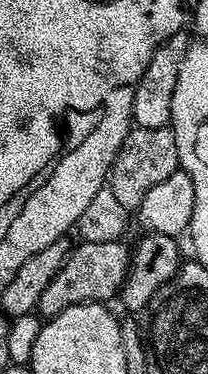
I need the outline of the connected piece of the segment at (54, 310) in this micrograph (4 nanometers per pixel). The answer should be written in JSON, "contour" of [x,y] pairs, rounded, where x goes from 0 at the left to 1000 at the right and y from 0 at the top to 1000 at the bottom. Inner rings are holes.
{"contour":[[[385,644],[380,660],[327,676],[313,706],[216,759],[188,794],[183,837],[212,853],[269,850],[313,824],[351,824],[394,807],[529,810],[529,797],[577,783],[591,751],[611,743],[611,722],[630,711],[630,668],[606,644],[534,650],[438,650]]]}

